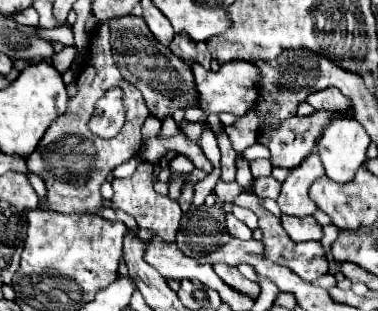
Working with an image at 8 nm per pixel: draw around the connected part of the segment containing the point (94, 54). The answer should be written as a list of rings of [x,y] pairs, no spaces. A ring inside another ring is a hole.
[[[106,23],[100,25],[100,29],[92,35],[88,45],[88,65],[80,69],[80,75],[76,79],[78,93],[70,99],[70,105],[54,125],[46,131],[46,137],[38,143],[38,149],[26,157],[26,165],[32,173],[44,179],[48,189],[48,209],[60,211],[60,213],[94,213],[102,207],[102,195],[100,185],[106,181],[106,175],[118,167],[120,163],[134,157],[142,147],[142,137],[138,137],[138,129],[150,115],[142,93],[134,89],[134,85],[126,83],[116,69],[112,45],[110,45],[110,29]],[[112,87],[120,87],[124,91],[126,99],[126,125],[122,131],[112,139],[100,139],[88,129],[88,121],[92,117],[96,101]]]

